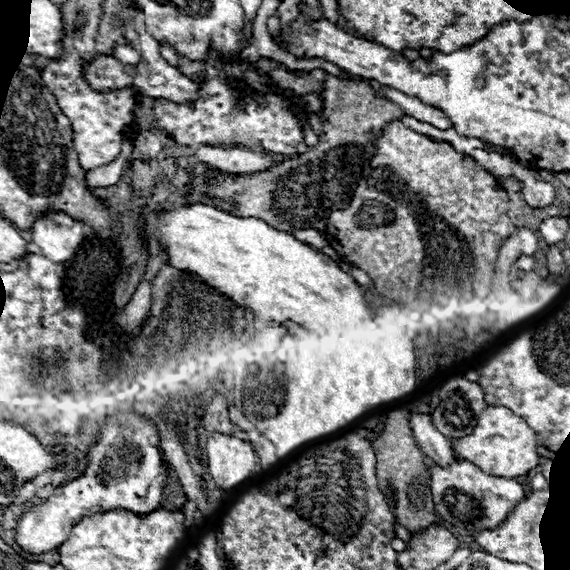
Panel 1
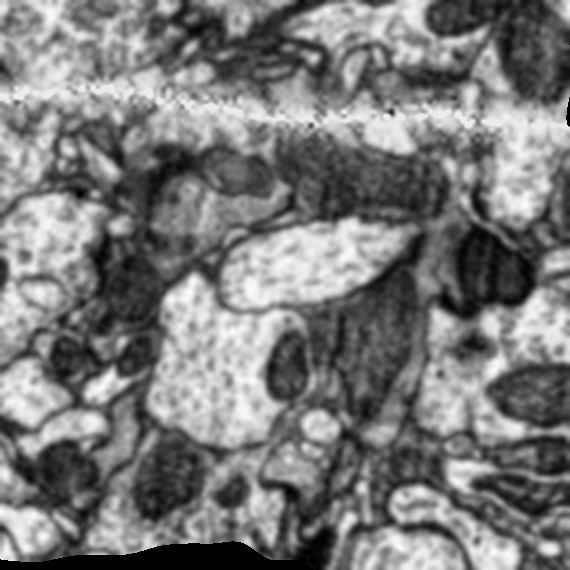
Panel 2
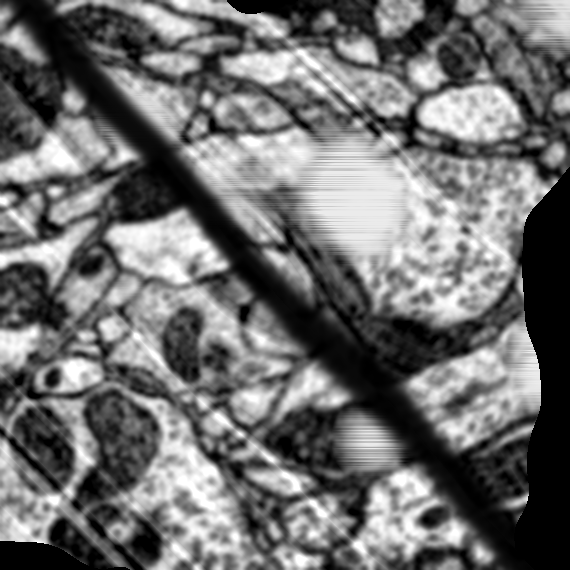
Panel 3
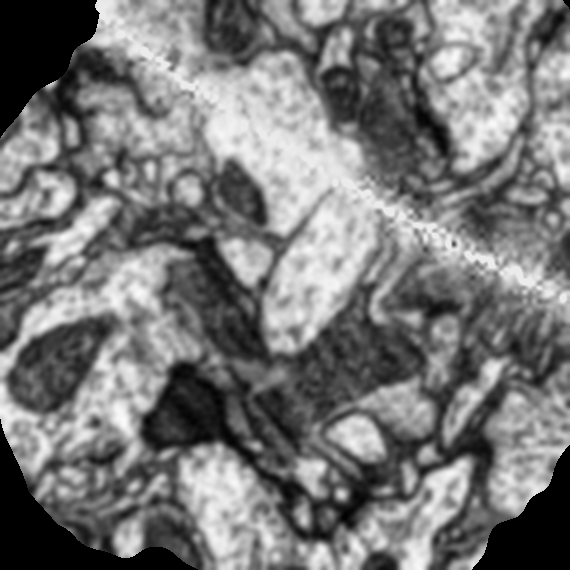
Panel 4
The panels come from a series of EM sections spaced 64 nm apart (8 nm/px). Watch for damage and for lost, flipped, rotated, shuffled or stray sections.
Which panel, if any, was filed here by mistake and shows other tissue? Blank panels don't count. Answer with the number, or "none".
3

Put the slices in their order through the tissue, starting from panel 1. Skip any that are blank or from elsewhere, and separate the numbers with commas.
1, 2, 4

